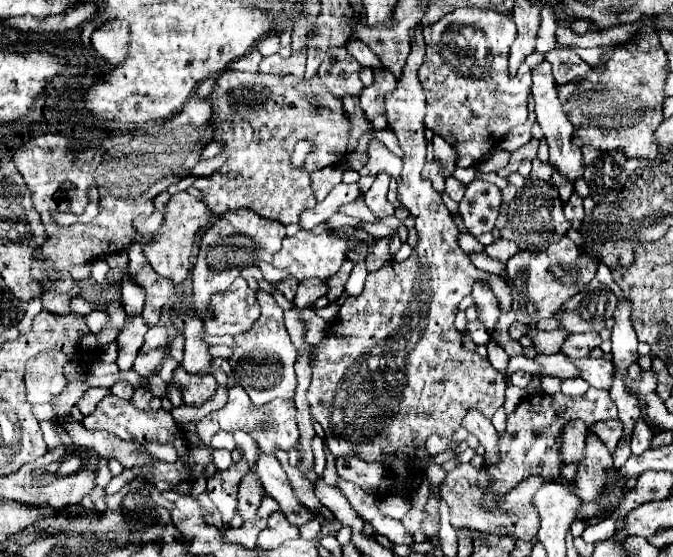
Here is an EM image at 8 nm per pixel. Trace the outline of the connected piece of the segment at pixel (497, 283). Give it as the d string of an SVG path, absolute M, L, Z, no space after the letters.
M419 22L419 24L413 28L413 36L415 36L415 38L411 40L411 52L409 52L409 56L407 56L407 62L405 62L405 66L403 66L403 72L401 72L401 76L397 78L395 88L385 96L385 108L387 108L387 128L393 130L393 134L395 134L397 140L399 140L401 150L403 150L403 158L401 158L401 160L403 160L403 170L401 170L401 176L399 176L397 200L399 200L399 202L411 212L411 216L415 218L415 230L417 230L419 242L417 242L417 246L413 248L413 254L411 254L405 262L387 262L387 264L381 266L377 272L369 274L369 276L367 276L367 282L365 282L365 290L363 290L359 296L349 296L349 298L341 304L337 318L329 324L325 338L323 338L317 346L309 346L309 360L311 360L311 368L313 368L313 380L311 380L311 386L309 386L309 390L307 390L307 400L309 400L309 406L311 406L311 416L313 416L313 420L317 420L317 422L323 426L327 444L349 446L349 448L347 448L349 454L357 454L357 456L361 456L363 460L377 460L377 462L381 462L383 466L387 466L387 474L385 474L385 478L377 484L377 488L369 488L369 494L375 496L375 498L389 496L389 494L391 494L391 496L395 496L395 494L399 494L399 496L403 496L403 494L411 496L411 486L405 484L405 482L409 480L411 466L413 466L415 460L417 460L415 450L417 450L419 446L425 446L427 438L429 438L431 434L435 434L435 432L441 434L441 436L445 436L445 434L453 434L453 430L459 428L459 424L461 424L463 416L467 414L467 410L477 408L481 414L485 414L487 418L491 418L491 416L495 414L495 410L503 406L503 400L505 400L505 376L503 376L499 370L495 370L487 358L483 358L483 356L479 356L479 354L475 354L475 352L469 352L469 350L461 348L461 346L463 346L463 344L461 344L461 334L459 334L457 328L453 326L453 320L455 320L455 316L457 316L457 306L459 306L459 302L461 302L467 294L471 294L471 286L473 286L475 280L489 280L489 282L491 282L491 288L493 288L493 292L497 292L497 298L499 298L499 304L501 304L501 310L503 310L503 312L511 312L511 290L509 290L507 282L503 282L499 276L487 274L487 272L475 268L475 266L469 262L467 254L465 254L465 252L459 248L459 244L457 244L457 226L455 226L455 222L453 222L453 218L451 218L451 212L449 212L447 206L443 204L441 194L433 188L433 184L431 184L429 178L423 178L423 176L421 176L423 166L425 166L425 136L423 136L423 132L425 132L425 126L423 126L423 118L425 118L425 94L423 94L423 90L421 90L419 78L417 78L417 70L419 70L419 66L421 66L421 62L423 62L423 58L425 58L425 48L427 48L427 46L425 46L425 38L423 38L423 22Z

